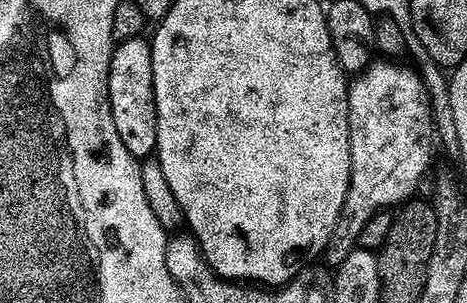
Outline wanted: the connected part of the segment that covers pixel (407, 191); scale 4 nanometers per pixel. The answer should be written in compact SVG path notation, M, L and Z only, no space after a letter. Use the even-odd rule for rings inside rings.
M375 59L350 82L349 99L349 155L351 156L351 186L343 204L343 216L333 231L325 250L326 264L336 267L356 248L361 227L376 213L390 210L390 205L399 207L416 196L419 180L432 168L431 141L433 145L433 122L431 98L423 86L423 79L410 64L399 65L395 59Z

